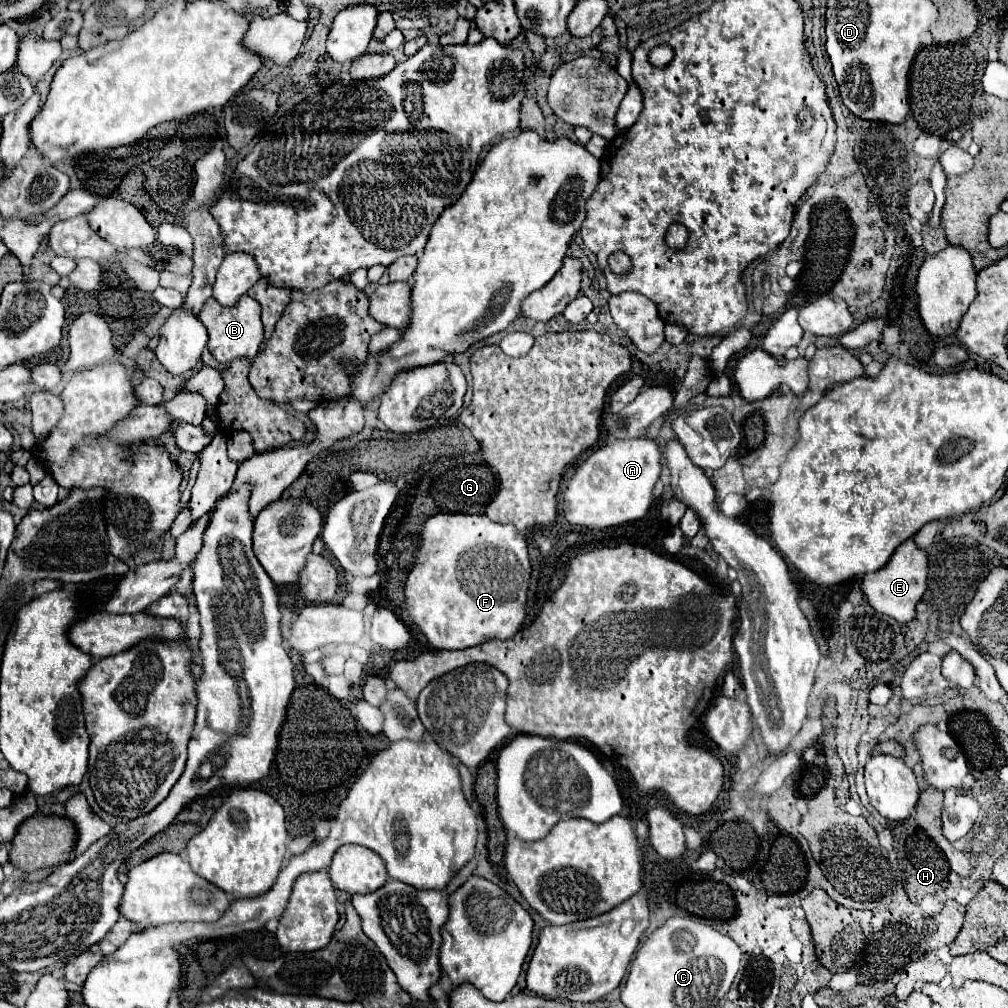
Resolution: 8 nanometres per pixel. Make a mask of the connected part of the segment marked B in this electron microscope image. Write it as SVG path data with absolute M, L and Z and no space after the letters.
M244 295L234 307L224 307L210 297L204 303L204 309L200 309L198 319L208 329L208 335L210 335L208 351L214 355L218 363L232 363L234 359L240 359L240 357L246 357L248 361L252 361L252 357L256 357L260 343L264 339L264 325L260 321L260 305L252 297Z

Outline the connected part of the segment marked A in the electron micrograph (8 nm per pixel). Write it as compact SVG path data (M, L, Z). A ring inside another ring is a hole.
M652 439L612 441L594 451L574 473L564 493L564 517L572 525L606 529L642 519L652 503L652 489L660 475L662 453Z

